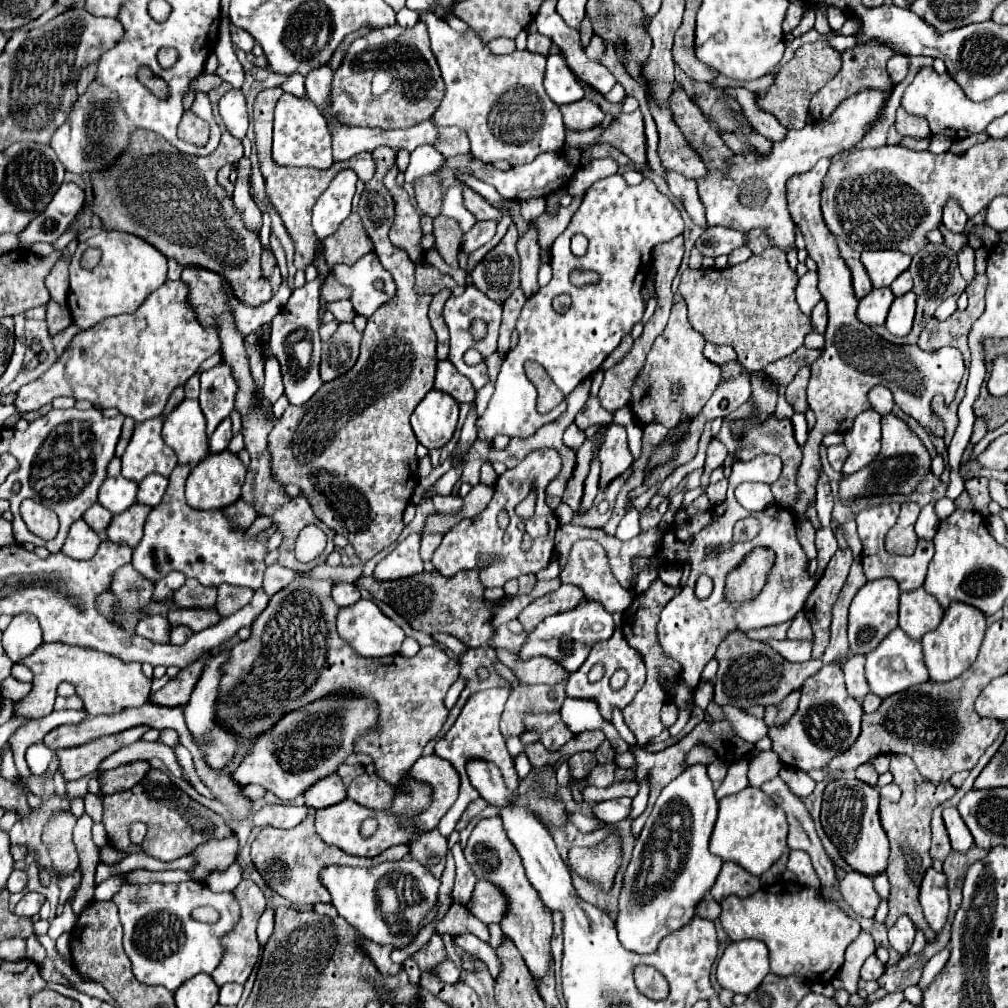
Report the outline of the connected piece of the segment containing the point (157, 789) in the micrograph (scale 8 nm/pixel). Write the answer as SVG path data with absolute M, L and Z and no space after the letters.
M153 767L149 769L147 777L143 777L143 781L139 781L129 791L105 795L103 809L105 809L103 825L105 825L111 847L115 847L119 851L127 851L127 847L131 845L129 827L135 821L139 821L139 823L145 823L147 831L149 831L141 843L143 851L165 863L175 861L183 855L189 855L191 851L195 851L195 847L199 847L211 839L221 839L221 837L233 835L229 823L219 813L215 813L215 811L203 807L201 803L197 803L195 799L191 799L187 793L183 793L179 787L175 787L163 771L153 769Z

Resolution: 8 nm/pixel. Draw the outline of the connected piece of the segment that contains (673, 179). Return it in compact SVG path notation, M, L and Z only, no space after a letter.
M665 171L665 181L669 185L669 191L679 197L689 213L689 217L697 223L697 225L707 225L705 223L705 211L703 211L703 205L699 203L699 195L697 195L697 183L675 173L675 171Z

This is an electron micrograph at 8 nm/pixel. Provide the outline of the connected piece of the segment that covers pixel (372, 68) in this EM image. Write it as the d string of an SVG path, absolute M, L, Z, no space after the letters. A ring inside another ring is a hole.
M419 17L417 25L411 29L403 29L399 25L389 25L387 29L397 29L401 37L397 33L383 33L383 29L373 29L365 37L355 39L345 53L331 81L331 117L335 117L335 121L343 121L343 125L353 127L405 129L431 119L439 107L445 95L445 84L435 55L429 47L429 35L423 19ZM405 31L413 31L413 39L403 39ZM407 45L413 49L407 49ZM381 69L391 73L393 83L385 95L375 97L371 93L371 81L373 75Z

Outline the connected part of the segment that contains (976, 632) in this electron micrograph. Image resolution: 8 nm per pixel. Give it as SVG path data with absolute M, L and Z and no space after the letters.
M951 603L945 611L941 625L935 631L923 635L921 639L923 653L925 653L925 665L929 669L931 681L937 681L937 683L953 681L967 667L971 667L979 653L983 635L985 635L985 615L979 613L979 609L973 609L971 605Z

